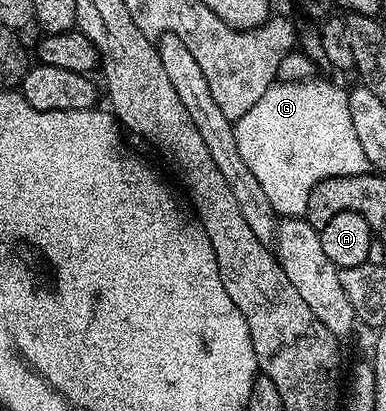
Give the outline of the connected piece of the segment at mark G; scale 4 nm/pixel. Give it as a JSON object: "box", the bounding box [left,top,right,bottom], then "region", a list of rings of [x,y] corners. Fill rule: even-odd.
{"box":[235,78,370,218],"region":[[[313,78],[311,80],[285,80],[283,82],[273,82],[269,88],[262,94],[262,98],[258,98],[258,102],[254,102],[254,106],[250,106],[250,110],[246,110],[246,114],[242,114],[240,120],[235,121],[236,141],[238,142],[238,154],[242,154],[242,162],[246,162],[246,166],[250,166],[254,178],[258,178],[262,190],[266,190],[266,198],[270,198],[270,202],[274,206],[277,214],[284,218],[300,218],[307,213],[308,202],[310,200],[310,190],[314,190],[314,186],[318,186],[318,182],[322,182],[331,176],[357,176],[363,172],[369,171],[370,165],[366,158],[366,150],[362,150],[362,142],[358,142],[358,134],[354,134],[354,122],[350,122],[350,106],[348,105],[348,92],[340,89],[338,85],[331,84],[328,78]]]}

